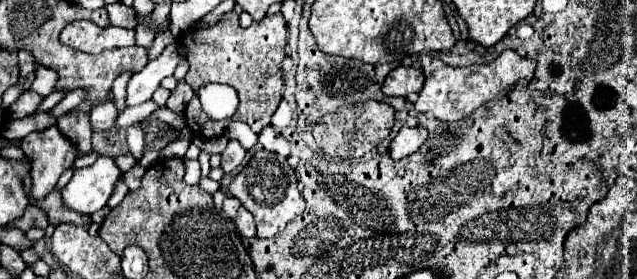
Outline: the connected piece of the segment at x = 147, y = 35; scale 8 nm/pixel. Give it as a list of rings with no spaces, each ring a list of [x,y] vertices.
[[[139,16],[139,18],[137,18],[137,22],[139,22],[139,24],[137,24],[137,28],[135,28],[135,30],[137,30],[137,44],[139,44],[139,46],[143,46],[143,48],[149,48],[155,36],[153,32],[149,32],[149,30],[147,30],[147,26],[143,24],[143,20],[145,20],[143,16]]]

